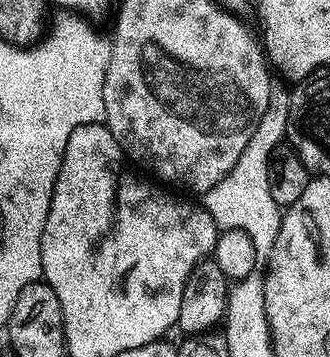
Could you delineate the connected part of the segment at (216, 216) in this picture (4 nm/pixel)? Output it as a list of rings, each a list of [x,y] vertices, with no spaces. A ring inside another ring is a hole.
[[[274,84],[271,88],[271,100],[267,104],[267,112],[263,112],[263,120],[255,128],[247,148],[243,148],[243,156],[235,160],[235,168],[215,186],[203,195],[203,205],[207,213],[215,220],[221,230],[237,231],[249,238],[255,246],[258,259],[268,259],[273,250],[275,240],[281,231],[282,207],[275,204],[271,196],[269,183],[269,153],[282,145],[289,115],[290,91],[284,85]]]

